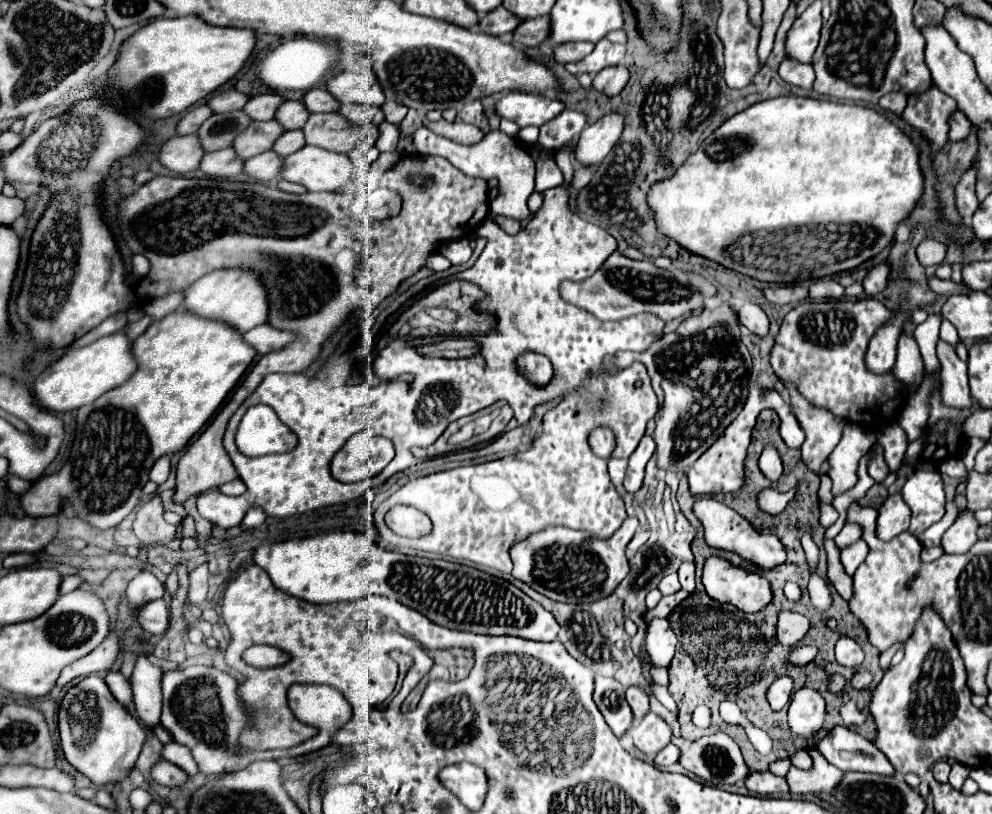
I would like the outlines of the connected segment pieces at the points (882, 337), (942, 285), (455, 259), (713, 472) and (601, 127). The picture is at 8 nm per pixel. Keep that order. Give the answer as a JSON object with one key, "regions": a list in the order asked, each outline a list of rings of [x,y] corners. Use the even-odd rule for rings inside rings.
{"regions":[[[[888,322],[870,340],[866,364],[872,372],[888,372],[896,362],[896,344],[900,338],[902,322]]],[[[932,276],[928,282],[930,282],[930,288],[932,288],[936,294],[942,294],[942,296],[952,296],[952,294],[966,294],[966,292],[970,292],[970,288],[964,286],[964,284],[946,282],[946,280],[940,280],[940,278],[936,278],[936,276]]],[[[460,238],[443,244],[440,248],[440,253],[446,256],[452,265],[460,265],[470,259],[473,250],[468,240]]],[[[752,388],[750,396],[742,408],[742,412],[738,414],[738,418],[718,436],[718,440],[696,460],[696,466],[690,468],[688,482],[690,482],[690,490],[696,496],[706,496],[706,494],[714,494],[714,492],[736,492],[742,484],[744,484],[744,456],[746,456],[746,448],[750,444],[750,434],[754,428],[754,422],[758,418],[758,414],[764,408],[772,408],[778,412],[780,420],[782,420],[782,430],[784,430],[784,442],[790,448],[800,448],[804,436],[804,430],[800,428],[794,412],[790,410],[790,404],[784,402],[784,398],[776,392],[776,390],[762,390],[762,388]]],[[[610,112],[602,116],[596,124],[588,126],[574,148],[574,160],[582,166],[596,166],[620,140],[626,126],[626,116],[622,112]]]]}

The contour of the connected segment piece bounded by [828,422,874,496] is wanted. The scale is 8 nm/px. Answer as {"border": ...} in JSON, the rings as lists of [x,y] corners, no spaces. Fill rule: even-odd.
{"border":[[[846,424],[842,430],[842,438],[838,446],[828,456],[828,476],[832,478],[832,494],[838,496],[848,492],[858,482],[858,462],[874,444],[874,434],[866,432],[866,428],[858,428],[858,424]]]}

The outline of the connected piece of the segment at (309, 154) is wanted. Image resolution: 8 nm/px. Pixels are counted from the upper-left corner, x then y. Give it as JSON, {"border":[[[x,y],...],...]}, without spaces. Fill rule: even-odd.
{"border":[[[304,146],[284,158],[282,178],[302,184],[310,192],[334,192],[354,178],[354,168],[346,154],[336,154],[318,146]]]}

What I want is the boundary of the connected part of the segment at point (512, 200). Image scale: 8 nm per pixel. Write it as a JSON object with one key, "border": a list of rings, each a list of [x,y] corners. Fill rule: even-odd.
{"border":[[[420,126],[412,134],[412,144],[414,144],[416,152],[428,152],[428,154],[444,156],[464,176],[472,176],[472,178],[492,178],[492,176],[496,176],[500,180],[500,196],[490,204],[490,212],[492,214],[510,216],[510,218],[514,218],[518,222],[528,220],[531,212],[528,208],[527,201],[534,191],[536,160],[530,154],[528,148],[520,146],[520,142],[516,138],[504,134],[502,130],[496,130],[496,132],[488,132],[478,144],[464,146],[464,144],[456,144],[456,142],[452,142],[448,138],[442,138],[438,134],[430,132],[426,126]]]}

